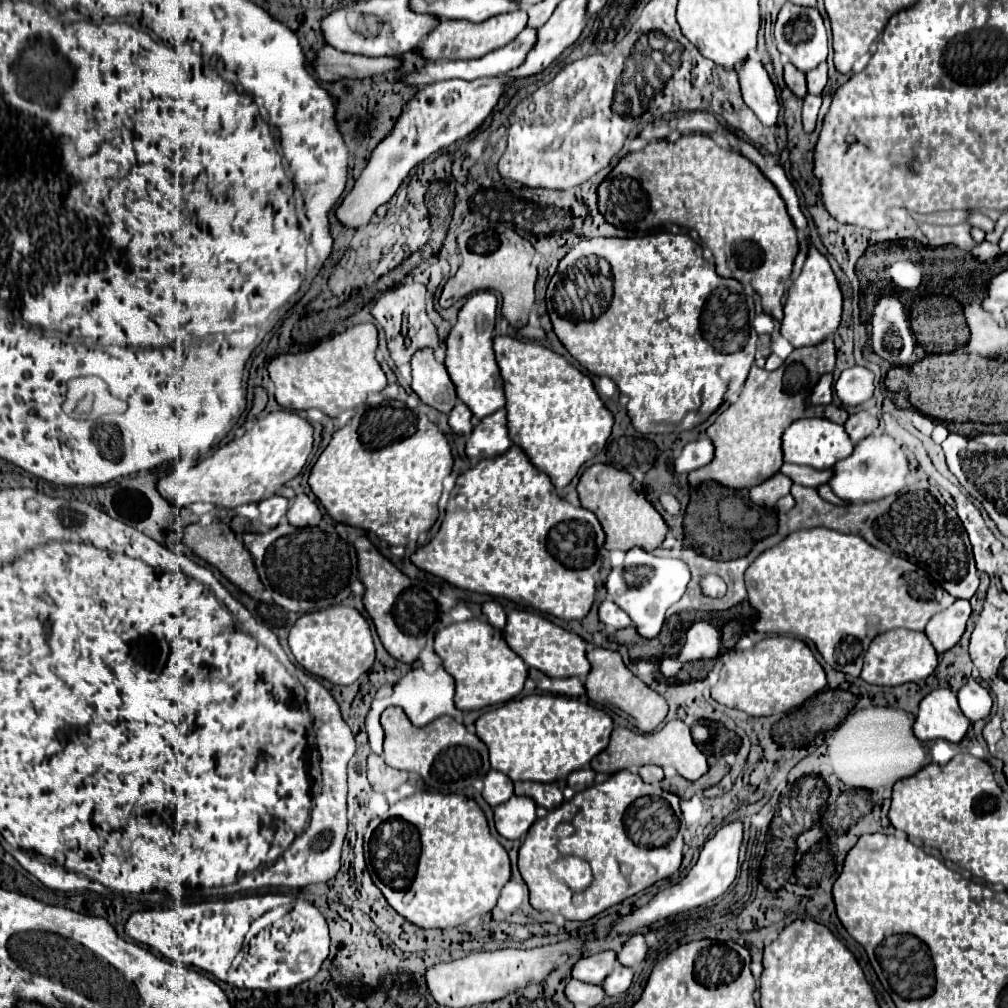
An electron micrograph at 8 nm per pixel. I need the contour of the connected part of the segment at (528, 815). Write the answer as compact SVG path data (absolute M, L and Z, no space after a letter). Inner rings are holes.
M512 796L502 806L496 806L494 820L500 836L523 842L528 828L536 820L536 802L526 796Z

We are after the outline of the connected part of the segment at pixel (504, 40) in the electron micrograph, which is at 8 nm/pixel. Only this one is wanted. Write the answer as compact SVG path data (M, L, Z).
M514 10L506 14L498 14L488 18L486 22L474 24L474 22L440 22L426 42L422 44L422 56L428 60L448 58L448 60L470 60L470 58L482 58L488 52L502 48L510 44L522 30L526 28L526 10Z

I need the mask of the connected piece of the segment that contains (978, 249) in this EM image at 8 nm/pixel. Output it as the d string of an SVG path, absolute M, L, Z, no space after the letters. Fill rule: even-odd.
M982 240L980 244L976 244L972 248L972 256L976 260L980 260L980 262L992 262L992 260L996 260L1000 256L1000 248L998 248L998 244Z

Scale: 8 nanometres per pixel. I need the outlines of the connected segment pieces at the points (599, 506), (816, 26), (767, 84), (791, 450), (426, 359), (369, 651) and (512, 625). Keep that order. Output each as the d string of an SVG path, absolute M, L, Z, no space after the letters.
M592 464L586 468L586 472L580 476L578 482L578 496L580 504L586 510L592 510L604 532L606 532L606 550L630 550L632 546L640 546L648 552L658 548L668 534L668 526L664 518L656 512L656 508L646 500L644 490L634 488L634 478L624 472L616 470L610 464Z
M786 2L780 8L778 20L774 24L774 38L778 42L780 54L788 56L790 64L794 64L802 72L810 72L820 62L824 62L828 56L826 28L824 28L824 22L822 22L818 8L814 8L814 6L794 6L792 2Z
M746 58L746 62L742 62L742 66L738 68L738 80L740 80L742 98L748 104L748 108L752 108L754 114L766 126L774 126L780 106L774 84L768 72L764 70L762 62Z
M802 418L786 428L782 436L782 450L784 450L784 460L790 464L804 464L816 470L826 470L832 468L838 460L848 458L854 452L854 446L844 426L834 424L826 418Z
M422 348L422 350L414 352L412 390L418 394L418 398L424 404L428 404L444 414L448 414L458 402L456 392L454 392L454 384L448 378L444 364L440 364L434 358L432 348Z
M330 606L302 614L290 630L288 644L302 668L340 686L356 682L374 664L374 642L370 626L366 618L352 606Z
M512 610L508 614L508 624L504 628L504 638L510 648L526 662L530 668L542 670L550 678L586 678L590 672L590 662L586 658L586 640L574 632L568 632L554 622L542 618L540 614L526 610Z

